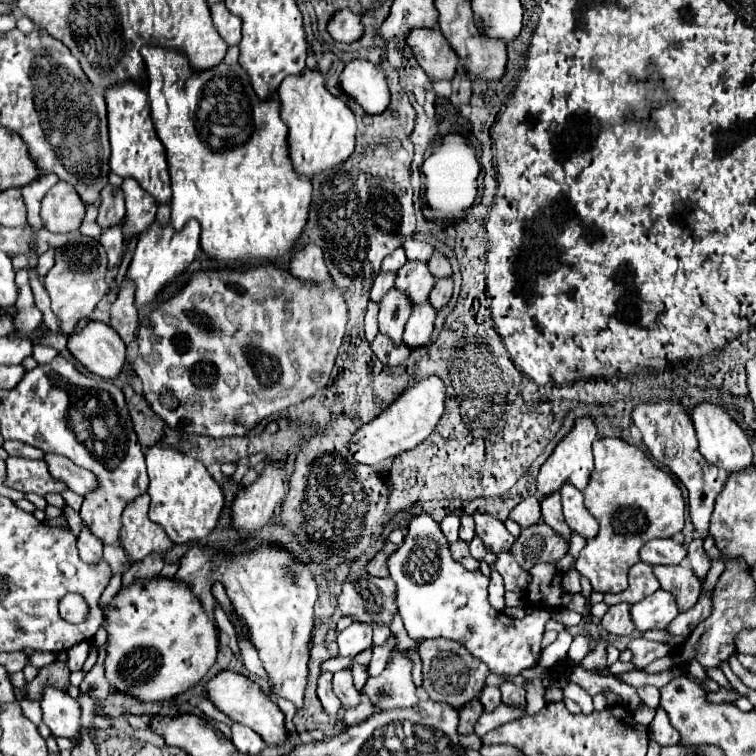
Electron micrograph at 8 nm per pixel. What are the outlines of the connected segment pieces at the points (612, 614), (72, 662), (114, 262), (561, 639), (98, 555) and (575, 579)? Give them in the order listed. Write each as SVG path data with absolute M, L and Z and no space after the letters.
M623 602L623 604L615 604L615 606L609 606L607 614L603 616L601 620L601 626L615 634L615 636L627 636L627 634L633 634L635 630L635 624L631 620L631 612L629 612L629 604Z
M79 642L75 644L71 650L67 650L69 654L69 660L67 660L67 666L71 672L75 670L81 670L83 668L83 662L87 660L87 654L89 654L89 642Z
M113 226L113 228L103 230L99 242L101 242L101 246L103 246L105 252L107 252L109 270L117 268L117 266L119 266L119 260L121 260L121 256L123 256L123 234L121 234L119 226Z
M567 630L559 632L557 640L543 650L543 654L541 654L541 666L553 666L553 662L565 660L567 658L567 650L571 646L571 640L573 640L573 636Z
M83 528L77 540L77 548L79 548L79 556L83 562L87 564L101 564L103 562L103 544L99 544L99 540L87 530Z
M575 568L569 570L569 572L563 576L563 587L571 593L579 593L581 591L580 576L581 574Z

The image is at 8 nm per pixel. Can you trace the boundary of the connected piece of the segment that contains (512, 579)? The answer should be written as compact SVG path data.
M511 552L499 554L499 556L497 556L497 562L495 562L495 568L497 568L497 572L499 572L501 578L503 578L505 590L519 592L519 594L525 594L525 592L529 590L531 574L525 572L525 570L515 562L515 558L511 558Z

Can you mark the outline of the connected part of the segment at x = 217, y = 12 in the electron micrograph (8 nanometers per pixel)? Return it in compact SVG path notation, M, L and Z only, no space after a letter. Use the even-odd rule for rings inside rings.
M223 4L211 6L211 18L215 30L227 42L227 46L237 46L241 42L241 22L231 12L227 12Z

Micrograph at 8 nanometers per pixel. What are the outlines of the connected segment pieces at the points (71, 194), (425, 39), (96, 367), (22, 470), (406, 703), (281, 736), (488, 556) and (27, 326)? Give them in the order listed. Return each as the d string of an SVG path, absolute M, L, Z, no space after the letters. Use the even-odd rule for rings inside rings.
M59 180L41 200L41 220L49 232L63 234L79 228L85 216L85 206L73 186Z
M439 28L411 30L411 42L407 44L429 80L453 80L459 58L455 58L455 52L447 46L443 34L439 34Z
M91 320L83 330L77 330L67 336L67 350L93 374L99 374L103 378L115 378L121 372L121 366L125 362L125 346L119 334L111 330L111 326Z
M7 458L7 486L23 494L39 494L39 496L47 496L51 492L61 494L69 490L63 482L55 480L49 474L47 462L27 458Z
M397 656L379 676L369 676L361 694L365 694L377 710L391 710L417 706L415 690L411 662L405 656Z
M221 670L215 678L211 678L207 682L205 690L207 690L207 698L213 702L215 708L219 708L233 722L239 722L239 724L245 724L245 726L253 728L257 734L263 736L263 740L269 746L287 742L287 734L285 734L285 726L283 726L283 712L273 702L273 698L269 694L265 694L247 676L237 674L237 672L231 672L231 670Z
M477 535L469 543L469 548L471 555L478 561L485 561L489 565L496 561L496 555L485 550L482 540Z
M21 268L17 270L17 278L15 278L17 286L19 286L19 298L17 298L17 314L15 314L15 338L25 338L25 334L29 330L35 330L41 324L41 312L33 302L33 294L31 294L31 286L29 286L29 276L27 270Z

